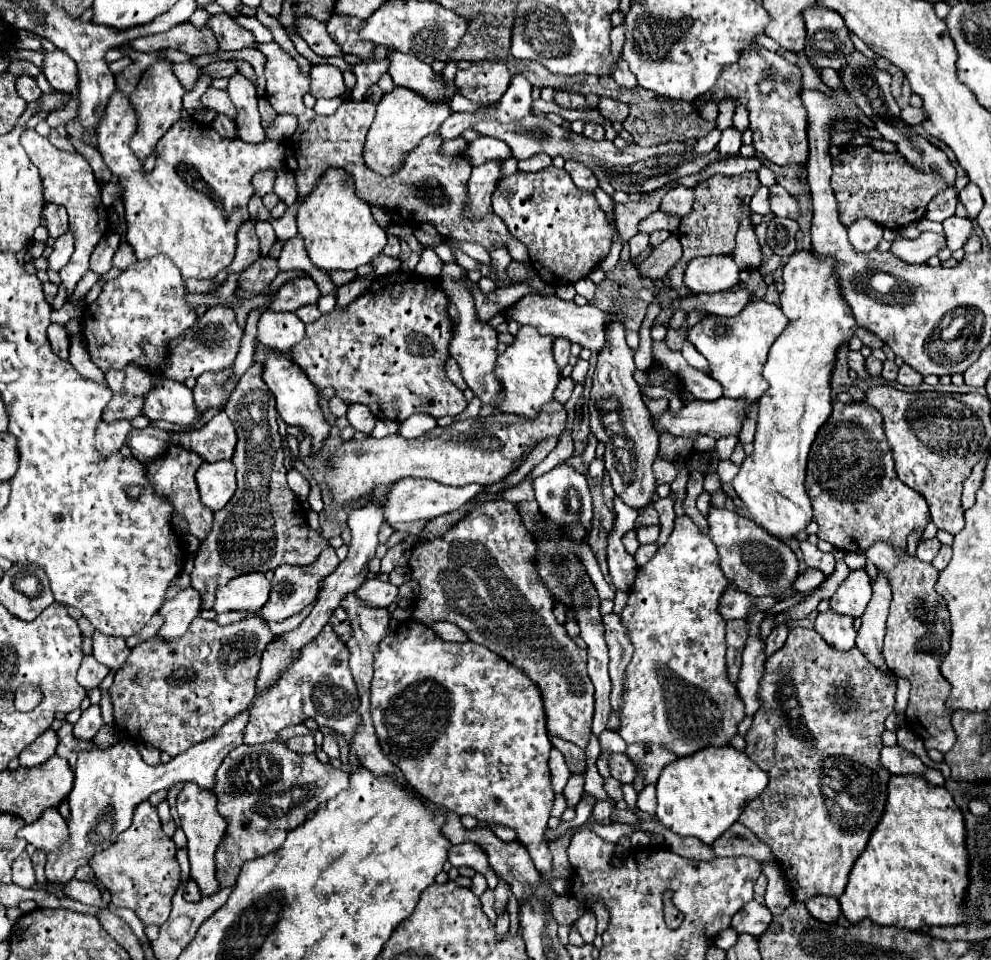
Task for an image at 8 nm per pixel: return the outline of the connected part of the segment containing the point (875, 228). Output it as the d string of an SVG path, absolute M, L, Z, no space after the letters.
M861 219L849 225L849 241L857 253L869 253L883 237L883 229L871 219Z

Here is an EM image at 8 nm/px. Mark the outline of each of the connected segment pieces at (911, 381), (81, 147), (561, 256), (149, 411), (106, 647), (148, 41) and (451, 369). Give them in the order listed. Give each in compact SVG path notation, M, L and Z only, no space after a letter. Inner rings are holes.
M903 363L903 365L899 367L897 381L899 381L899 383L903 383L903 385L919 385L919 383L923 381L923 377L921 377L913 367L909 367L907 363Z
M67 135L67 139L69 139L71 144L75 147L77 151L87 157L87 159L91 163L91 167L97 181L108 183L112 177L112 173L105 165L99 151L90 146L87 146L85 143L79 140L76 140L75 138L71 137L71 135Z
M553 165L539 173L517 171L511 177L503 177L493 193L493 211L503 219L509 233L527 245L529 257L533 259L533 269L547 285L553 287L573 285L575 281L587 277L597 267L597 263L609 255L613 243L613 225L607 219L607 213L599 207L595 193L575 187L567 171L557 169Z
M159 379L145 399L143 415L149 419L163 419L181 429L197 427L203 421L203 413L197 409L191 389L185 383Z
M95 631L93 633L93 657L99 663L107 665L109 669L117 671L129 657L129 649L127 649L123 637L105 635L101 631Z
M183 21L181 25L175 25L173 29L165 33L155 33L155 35L133 39L131 47L143 53L153 53L161 49L177 49L189 55L197 55L197 53L203 53L205 49L205 43L201 43L201 39L203 39L203 33L195 29L189 21Z
M447 363L447 365L445 365L445 371L447 371L449 379L451 379L461 391L467 389L467 385L465 385L465 381L463 381L463 377L461 377L461 369L459 369L457 363Z

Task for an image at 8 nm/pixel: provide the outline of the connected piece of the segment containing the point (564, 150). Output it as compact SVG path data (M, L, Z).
M529 115L529 117L521 119L521 123L507 123L507 125L485 121L485 123L473 125L473 129L477 129L481 135L505 141L511 147L513 157L519 161L529 159L535 153L547 153L551 157L561 155L563 159L577 159L577 161L585 163L595 173L597 179L607 179L613 185L613 189L625 191L625 193L655 191L673 179L701 173L705 167L709 167L709 163L729 159L729 157L723 157L721 153L717 153L715 149L709 155L697 155L695 149L683 141L661 143L655 147L641 147L641 145L633 143L633 145L627 145L625 149L617 149L611 141L605 141L605 139L593 141L585 135L565 131L563 127L551 123L545 117L537 117L537 115Z

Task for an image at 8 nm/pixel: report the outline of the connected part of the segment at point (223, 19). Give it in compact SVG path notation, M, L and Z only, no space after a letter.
M219 13L219 15L211 15L207 27L213 29L217 43L223 51L241 51L247 47L253 47L255 35L251 31L247 31L245 27L241 27L231 15L227 13Z

